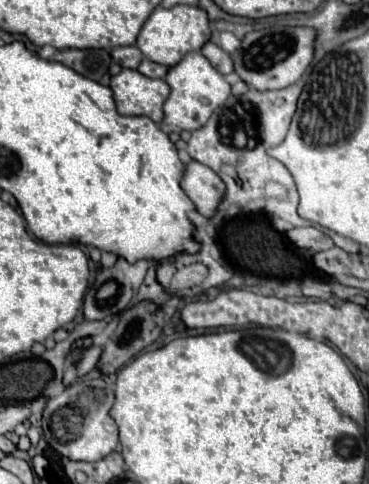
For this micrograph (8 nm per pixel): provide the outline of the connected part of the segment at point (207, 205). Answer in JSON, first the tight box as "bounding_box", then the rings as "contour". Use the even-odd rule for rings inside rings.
{"bounding_box":[180,160,226,218],"contour":[[[194,160],[186,164],[180,184],[186,196],[194,202],[196,210],[206,218],[210,218],[216,212],[218,202],[226,190],[224,182],[208,166]]]}

